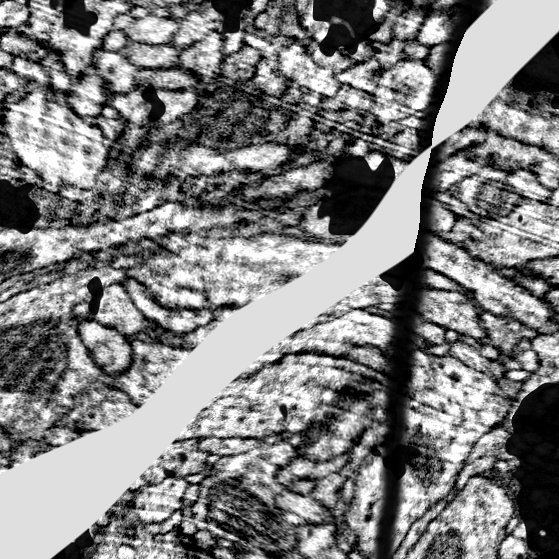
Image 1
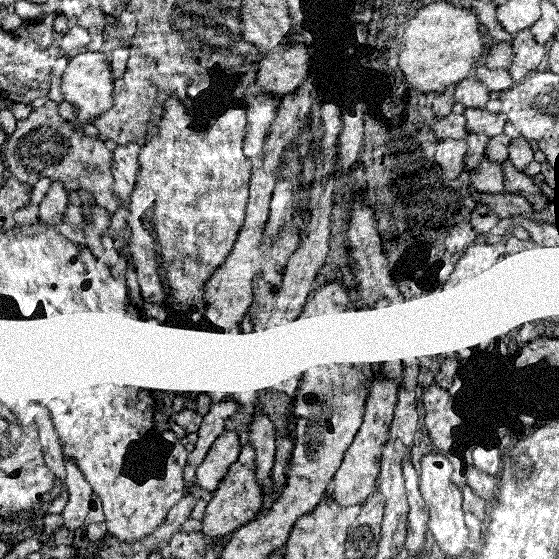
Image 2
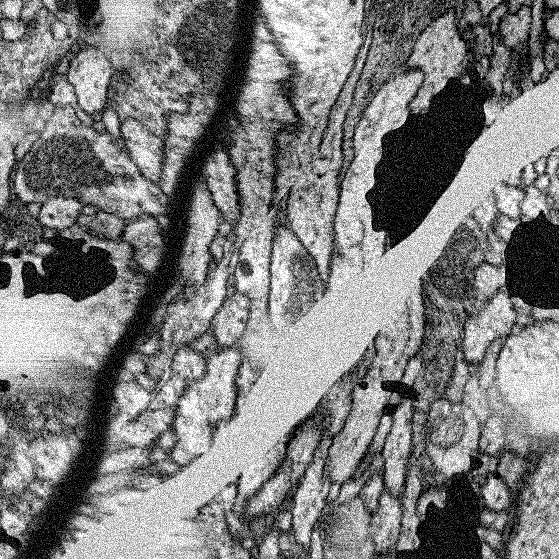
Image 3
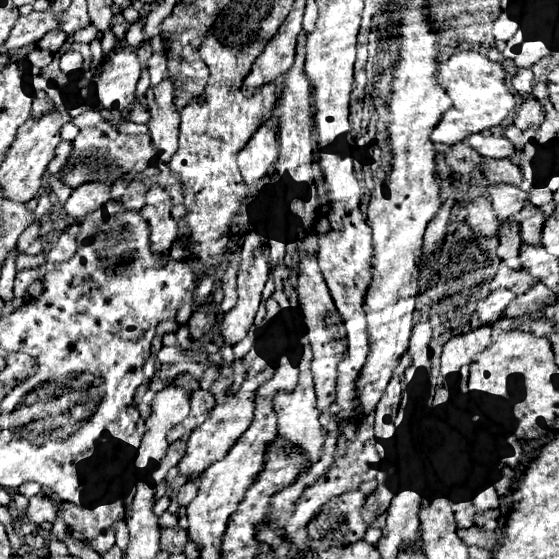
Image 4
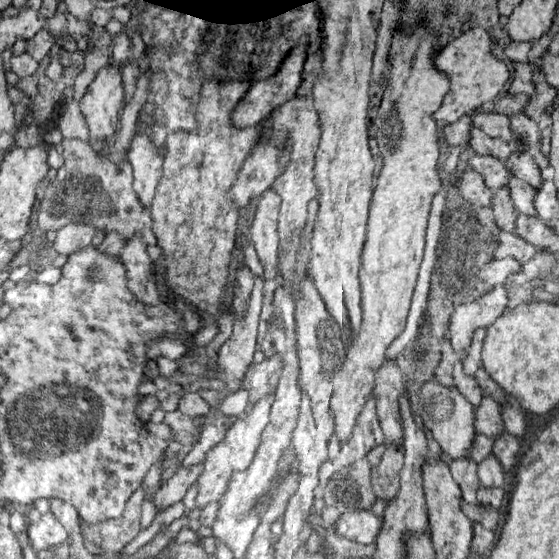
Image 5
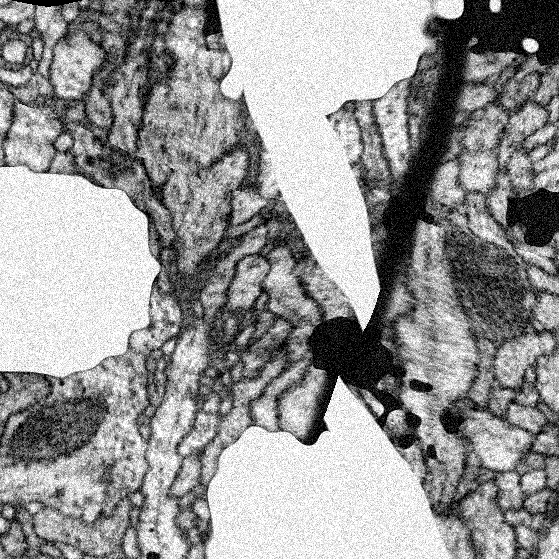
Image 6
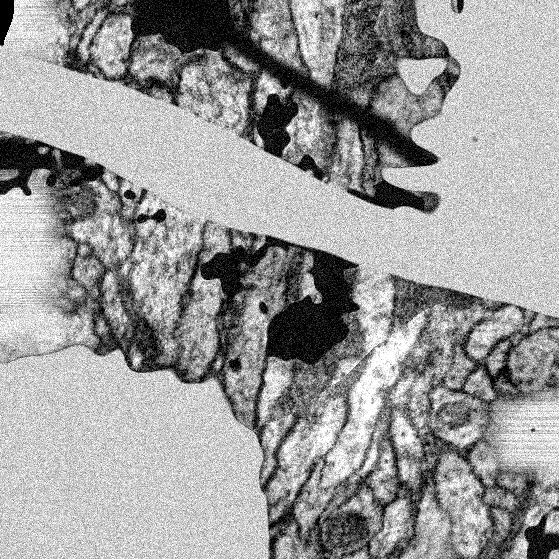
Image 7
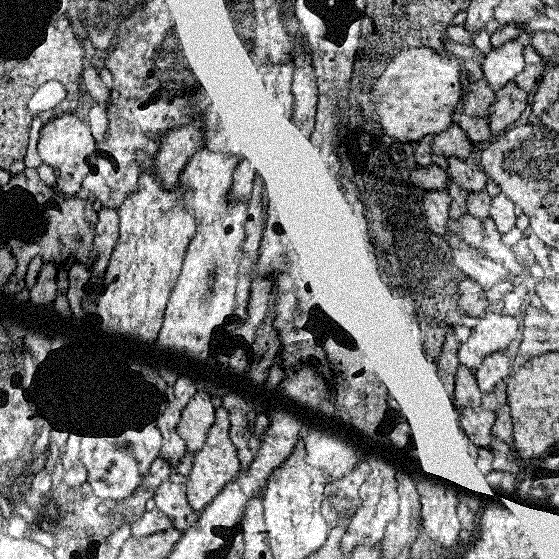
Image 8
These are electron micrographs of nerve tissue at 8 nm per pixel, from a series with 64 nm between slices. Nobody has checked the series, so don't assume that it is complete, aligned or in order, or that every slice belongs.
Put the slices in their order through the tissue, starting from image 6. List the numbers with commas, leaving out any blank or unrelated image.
6, 4, 5, 3, 7, 1, 2, 8

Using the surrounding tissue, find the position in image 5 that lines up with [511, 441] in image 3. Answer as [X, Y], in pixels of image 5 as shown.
[500, 417]

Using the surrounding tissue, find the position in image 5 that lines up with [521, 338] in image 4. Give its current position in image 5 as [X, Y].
[541, 304]

